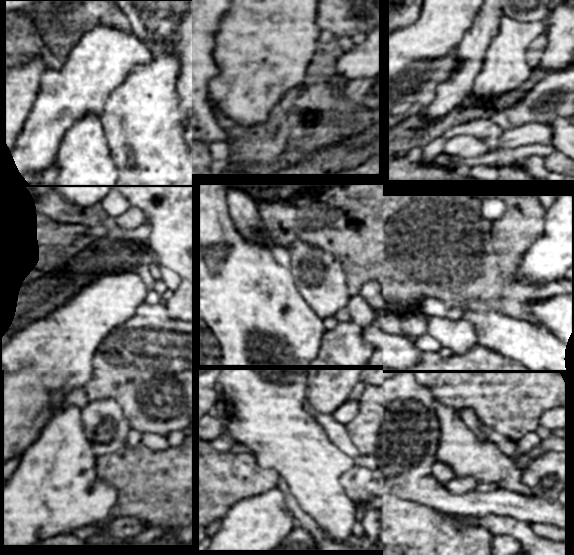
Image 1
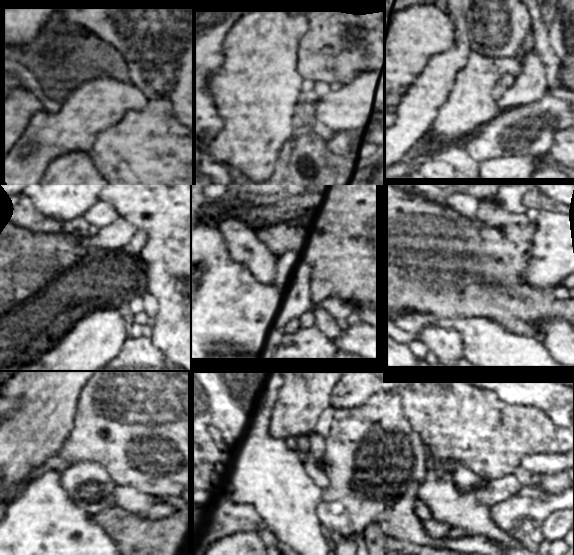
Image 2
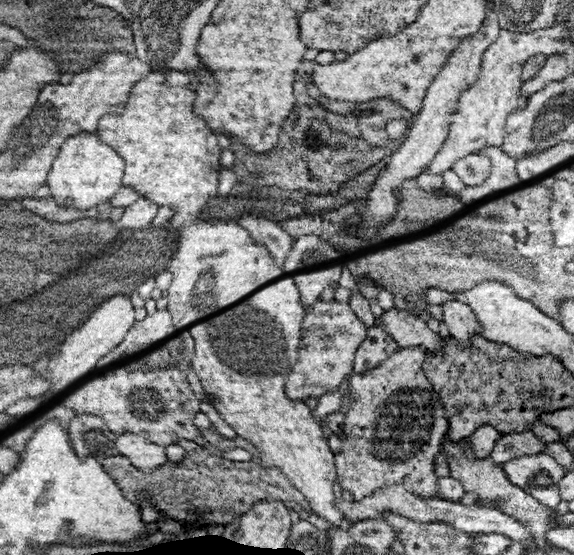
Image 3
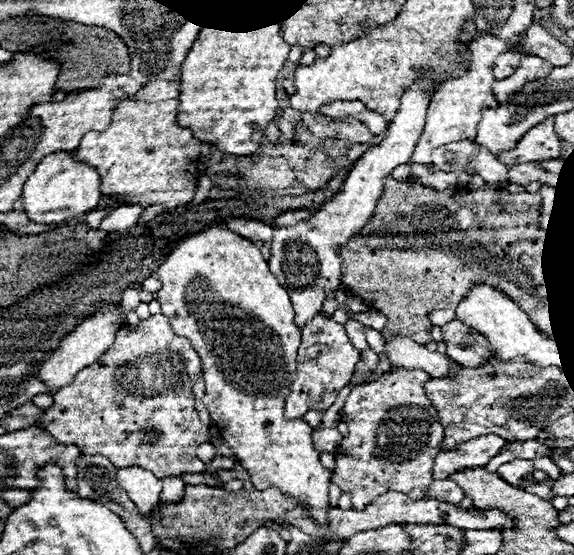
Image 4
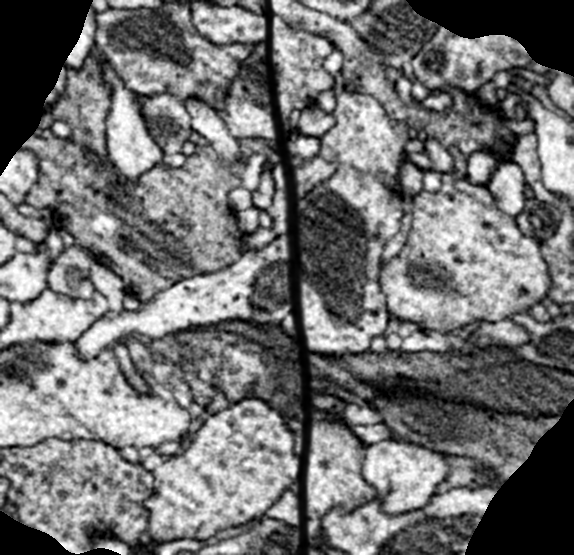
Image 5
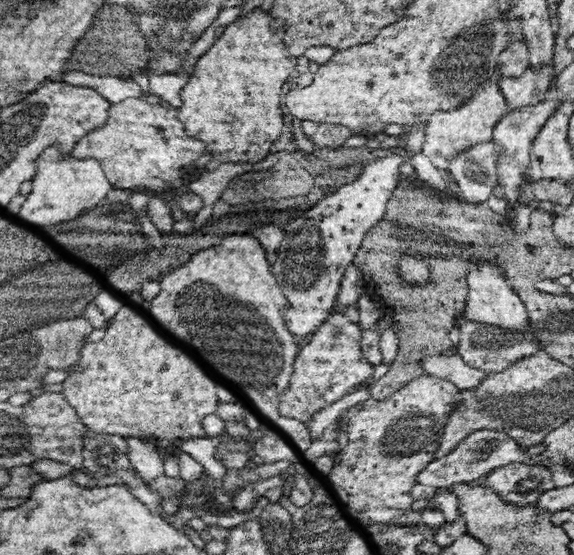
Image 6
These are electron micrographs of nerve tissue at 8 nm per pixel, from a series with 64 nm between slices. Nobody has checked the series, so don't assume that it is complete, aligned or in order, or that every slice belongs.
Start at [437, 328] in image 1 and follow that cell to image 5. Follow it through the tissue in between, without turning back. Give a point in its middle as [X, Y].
[165, 118]

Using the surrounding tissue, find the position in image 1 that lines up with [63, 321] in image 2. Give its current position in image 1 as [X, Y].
[78, 292]

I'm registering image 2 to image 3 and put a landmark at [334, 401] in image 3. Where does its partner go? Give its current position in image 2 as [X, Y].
[313, 435]

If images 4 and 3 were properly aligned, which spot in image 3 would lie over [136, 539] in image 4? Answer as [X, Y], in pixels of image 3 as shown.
[141, 507]

